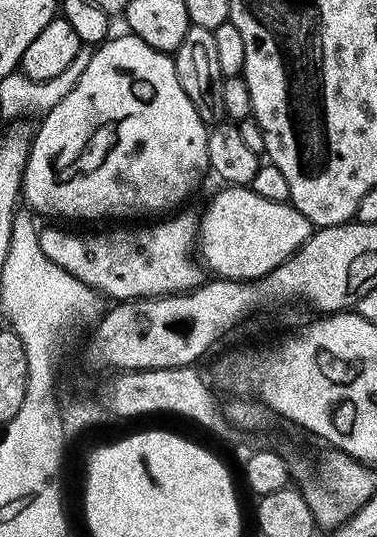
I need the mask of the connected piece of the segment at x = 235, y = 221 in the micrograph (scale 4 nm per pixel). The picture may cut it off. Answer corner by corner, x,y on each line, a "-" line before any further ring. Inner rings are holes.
225,186
209,202
209,207
199,218
199,258
219,278
232,278
235,282
252,282
270,274
283,260
287,260
309,238
311,223
303,212
289,202
272,202
255,196
248,186

